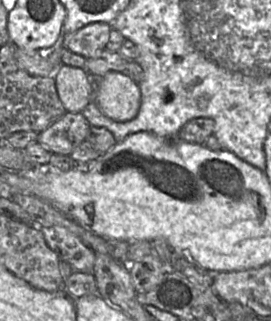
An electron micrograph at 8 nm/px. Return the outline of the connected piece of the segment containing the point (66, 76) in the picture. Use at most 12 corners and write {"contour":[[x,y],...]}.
{"contour":[[60,65],[55,85],[67,112],[91,102],[91,76]]}

